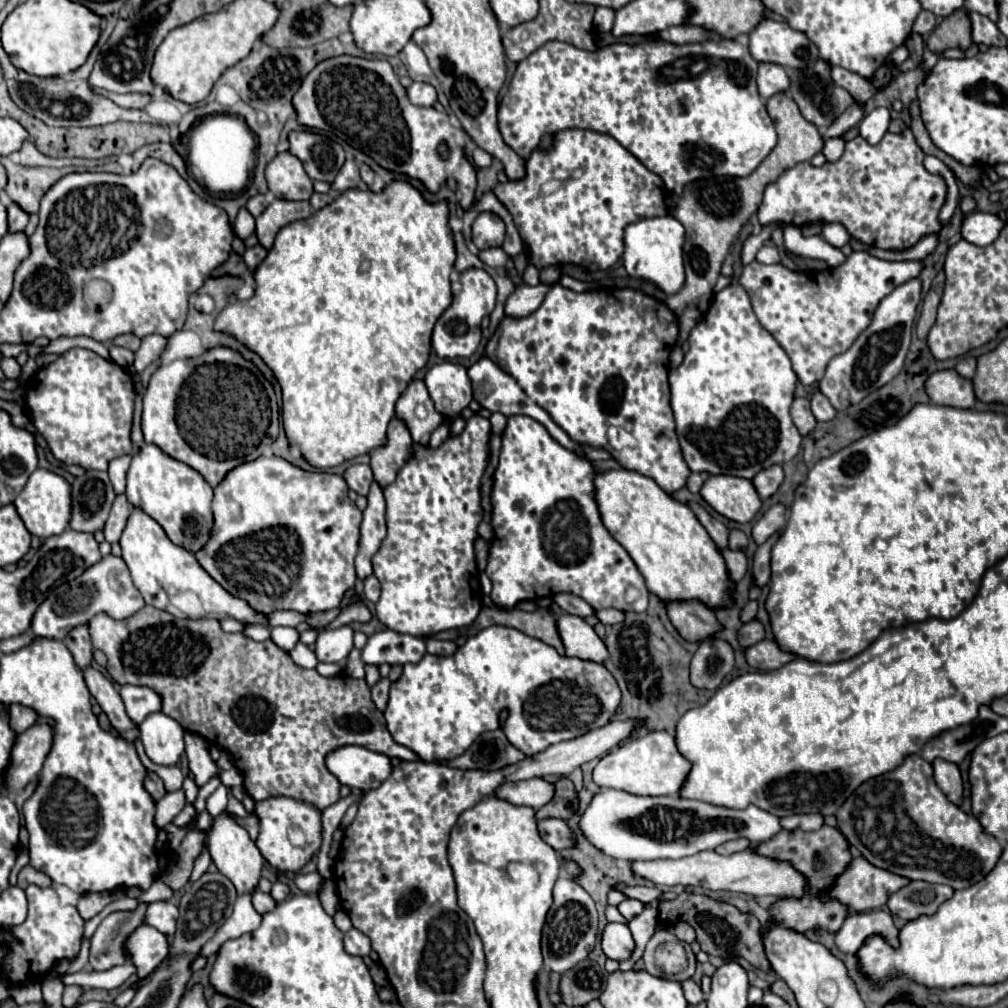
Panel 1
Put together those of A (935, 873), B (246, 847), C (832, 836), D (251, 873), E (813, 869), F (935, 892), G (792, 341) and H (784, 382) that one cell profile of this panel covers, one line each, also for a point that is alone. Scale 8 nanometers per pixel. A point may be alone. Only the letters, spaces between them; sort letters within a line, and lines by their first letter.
A
B D
C E
F
G
H

